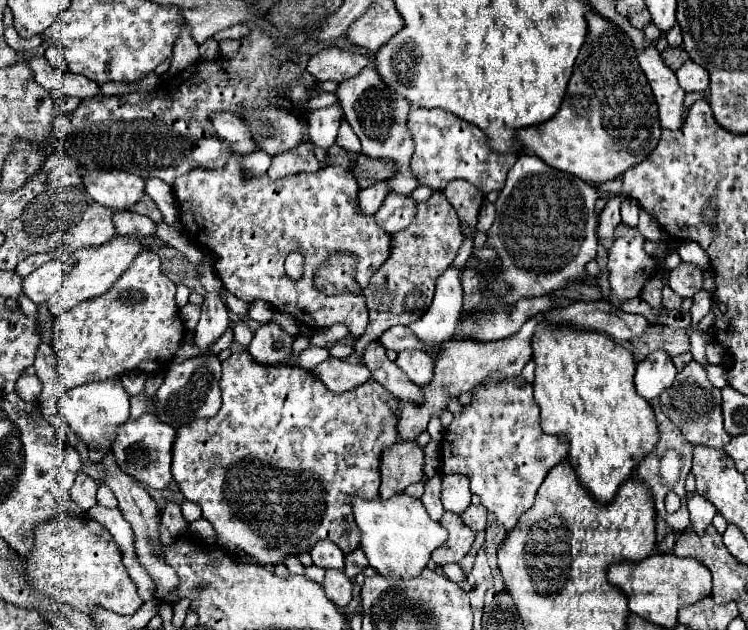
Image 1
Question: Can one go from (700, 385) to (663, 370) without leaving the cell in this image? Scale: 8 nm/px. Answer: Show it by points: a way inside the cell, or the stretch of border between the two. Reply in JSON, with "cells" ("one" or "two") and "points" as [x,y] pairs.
{"cells":"two","points":[[657,401],[659,395],[661,395],[661,393],[664,393],[665,389],[668,389],[673,384],[673,381],[675,380],[678,371]]}

